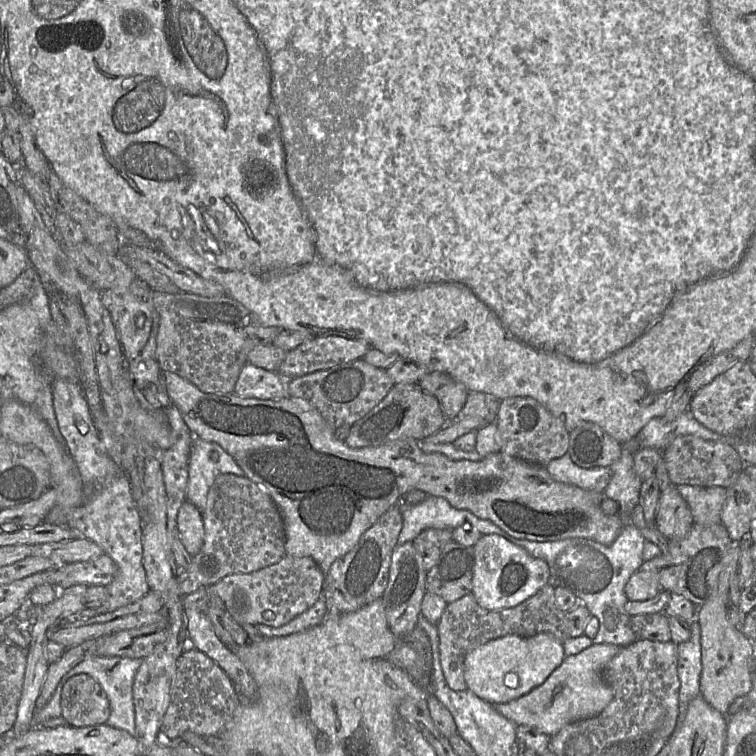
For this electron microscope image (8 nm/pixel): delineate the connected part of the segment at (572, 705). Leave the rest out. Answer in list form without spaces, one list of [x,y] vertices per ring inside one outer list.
[[[593,644],[578,654],[566,656],[561,665],[529,693],[507,703],[492,705],[517,726],[532,726],[553,735],[567,724],[598,715],[612,701],[613,690],[603,680],[602,672],[620,649],[616,644]]]

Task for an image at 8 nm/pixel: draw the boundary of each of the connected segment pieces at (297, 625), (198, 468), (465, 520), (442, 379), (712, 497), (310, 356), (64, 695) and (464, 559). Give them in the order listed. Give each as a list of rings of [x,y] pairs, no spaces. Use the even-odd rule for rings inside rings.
[[[322,592],[313,606],[305,612],[294,618],[288,624],[279,628],[272,628],[265,625],[256,625],[256,631],[259,635],[269,638],[283,638],[298,632],[305,631],[320,624],[327,615],[326,600]]]
[[[194,439],[189,460],[187,500],[202,514],[215,479],[221,474],[245,477],[235,459],[219,444]]]
[[[428,496],[422,503],[405,509],[402,513],[403,525],[397,545],[413,541],[422,531],[462,527],[484,535],[502,535],[501,529],[487,520],[482,520],[468,510],[452,507],[442,497]]]
[[[440,371],[425,374],[417,383],[424,392],[437,398],[448,421],[458,418],[469,394],[462,383]]]
[[[676,486],[682,498],[687,502],[694,524],[711,525],[721,522],[721,511],[726,499],[726,488]]]
[[[339,335],[316,336],[287,352],[277,372],[286,380],[362,358],[371,346]]]
[[[90,676],[70,678],[61,693],[62,717],[72,727],[105,724],[110,715],[109,700],[101,686]]]
[[[454,541],[446,544],[435,565],[427,572],[426,593],[429,592],[442,597],[447,604],[471,594],[473,568],[473,547],[465,547]]]

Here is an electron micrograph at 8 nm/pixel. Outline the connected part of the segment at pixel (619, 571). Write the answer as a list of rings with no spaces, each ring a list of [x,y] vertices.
[[[633,524],[626,525],[610,545],[603,545],[584,538],[570,538],[553,542],[536,542],[514,538],[509,542],[523,548],[532,557],[544,560],[550,571],[548,583],[553,587],[563,587],[570,590],[577,597],[579,604],[586,606],[592,617],[598,615],[602,620],[603,618],[606,620],[606,617],[612,616],[616,623],[618,614],[626,614],[624,606],[628,599],[625,594],[625,585],[644,562],[644,538],[640,530]]]

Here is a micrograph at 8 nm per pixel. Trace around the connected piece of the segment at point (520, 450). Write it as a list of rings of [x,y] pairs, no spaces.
[[[510,397],[500,401],[495,423],[501,454],[541,467],[567,454],[570,431],[544,405],[529,397]]]

